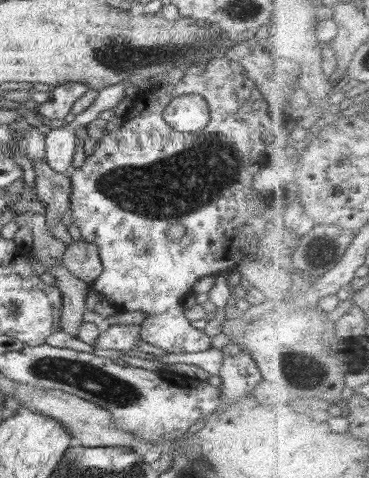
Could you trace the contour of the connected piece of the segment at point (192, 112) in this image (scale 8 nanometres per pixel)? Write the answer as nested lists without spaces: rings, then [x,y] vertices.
[[[186,94],[174,98],[163,117],[178,133],[196,133],[209,123],[209,105],[197,94]]]

